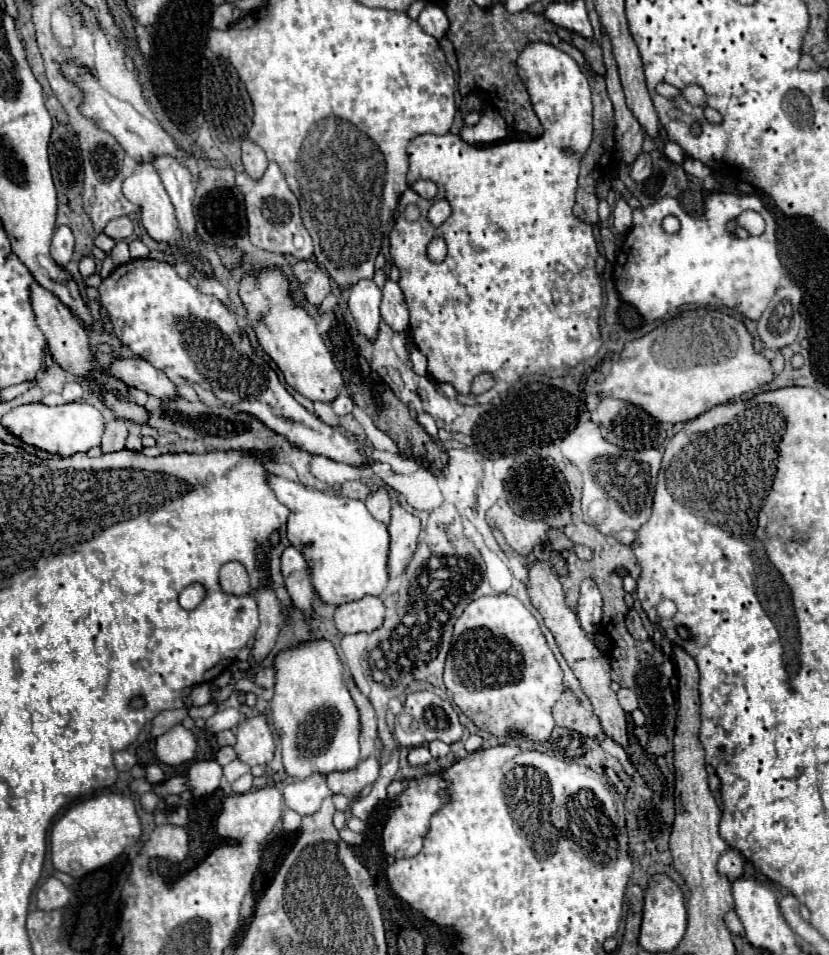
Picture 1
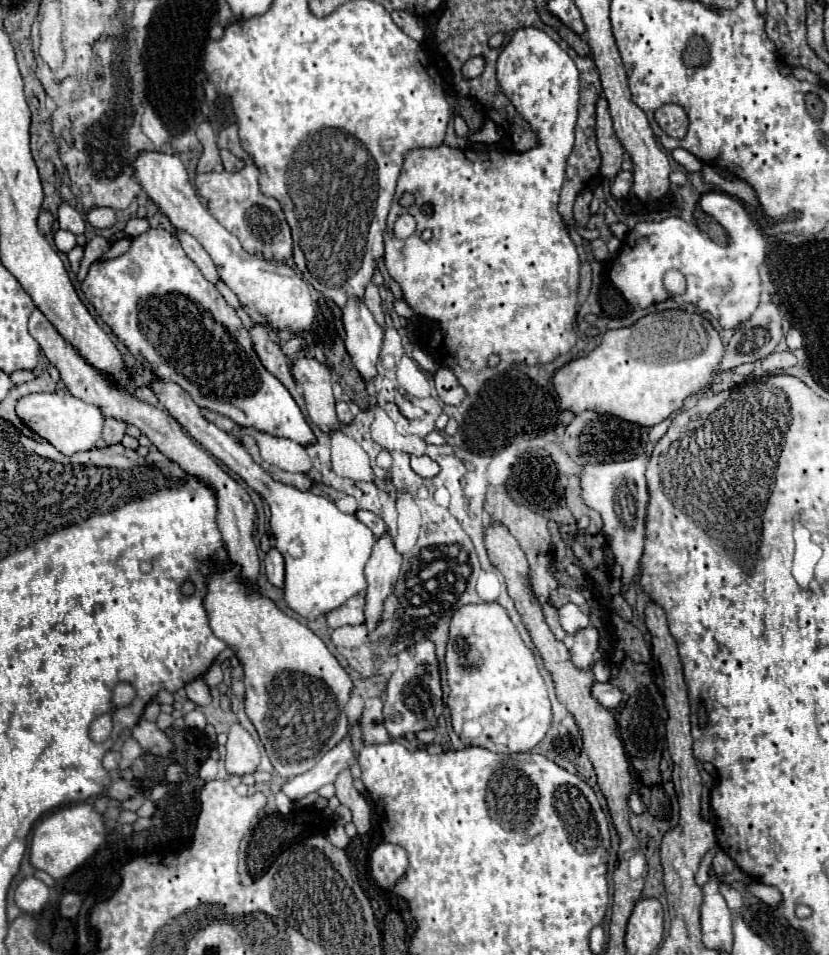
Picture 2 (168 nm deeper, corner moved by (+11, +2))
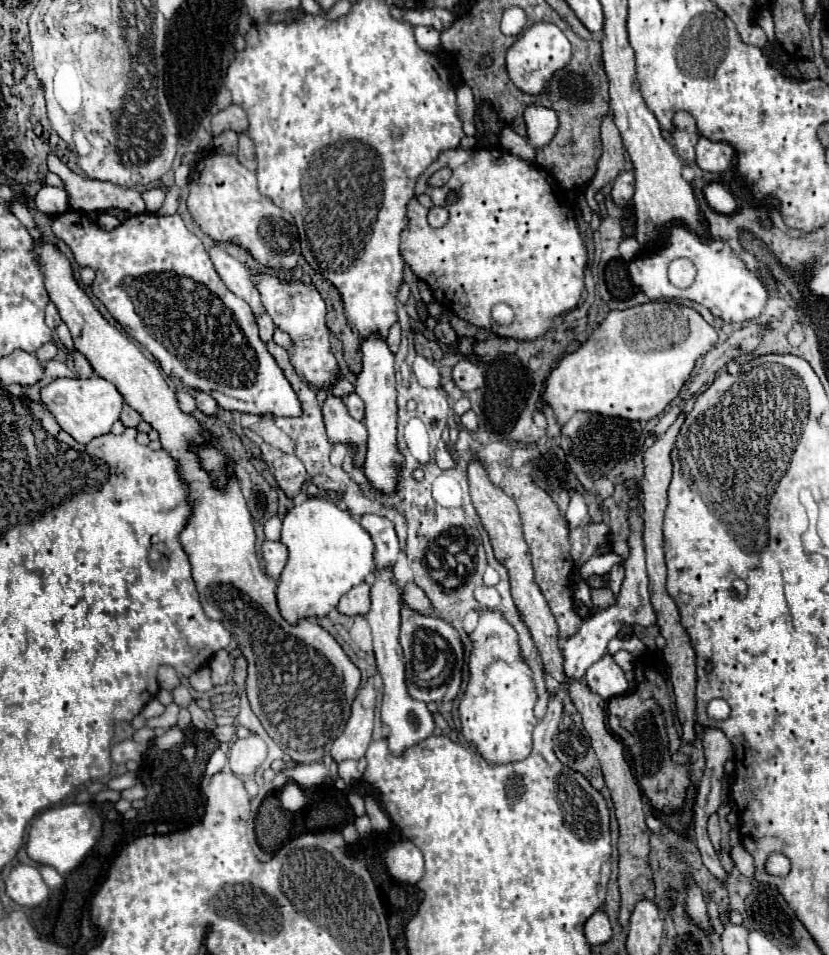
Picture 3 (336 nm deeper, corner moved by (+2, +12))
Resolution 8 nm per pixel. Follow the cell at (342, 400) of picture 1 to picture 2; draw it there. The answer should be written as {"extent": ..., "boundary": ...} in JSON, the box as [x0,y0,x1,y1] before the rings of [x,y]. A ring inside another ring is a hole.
{"extent":[337,401,355,425],"boundary":[[[337,401],[337,417],[339,417],[339,421],[343,423],[343,425],[347,425],[347,423],[351,423],[355,417],[353,417],[353,413],[351,413],[351,409],[349,409],[349,403],[347,401]]]}

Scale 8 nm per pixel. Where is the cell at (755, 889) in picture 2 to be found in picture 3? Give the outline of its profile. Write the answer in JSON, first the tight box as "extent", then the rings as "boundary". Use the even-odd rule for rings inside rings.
{"extent":[730,843,756,877],"boundary":[[[740,843],[732,847],[730,857],[732,857],[732,861],[734,861],[736,867],[738,867],[738,871],[740,871],[744,877],[754,877],[754,871],[756,871],[754,859],[752,859],[752,855],[750,855]]]}

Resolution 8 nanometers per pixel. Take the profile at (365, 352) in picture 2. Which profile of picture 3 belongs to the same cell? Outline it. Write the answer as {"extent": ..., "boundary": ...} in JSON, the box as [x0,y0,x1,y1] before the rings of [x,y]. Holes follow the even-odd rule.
{"extent":[354,333,404,493],"boundary":[[[370,333],[362,339],[362,373],[358,375],[358,383],[354,389],[366,403],[366,425],[368,425],[368,453],[364,461],[366,477],[370,483],[390,493],[396,489],[398,481],[398,465],[404,461],[400,451],[396,449],[396,379],[394,379],[394,353],[390,351],[388,341],[378,333]]]}

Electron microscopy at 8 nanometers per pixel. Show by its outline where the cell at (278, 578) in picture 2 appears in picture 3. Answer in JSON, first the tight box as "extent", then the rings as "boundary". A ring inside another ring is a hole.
{"extent":[262,541,288,579],"boundary":[[[264,541],[262,545],[262,553],[264,553],[264,569],[272,579],[278,579],[280,573],[286,567],[288,561],[288,549],[282,543],[272,543],[272,541]]]}

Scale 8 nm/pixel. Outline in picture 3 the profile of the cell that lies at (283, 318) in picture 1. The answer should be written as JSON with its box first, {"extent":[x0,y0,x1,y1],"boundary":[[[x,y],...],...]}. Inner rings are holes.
{"extent":[322,395,366,465],"boundary":[[[328,395],[324,405],[322,405],[322,413],[324,413],[324,423],[326,423],[326,431],[328,431],[328,439],[332,443],[348,443],[350,447],[356,449],[356,461],[362,465],[364,463],[364,455],[366,455],[366,427],[352,419],[350,413],[346,411],[344,399],[336,397],[336,395]]]}

